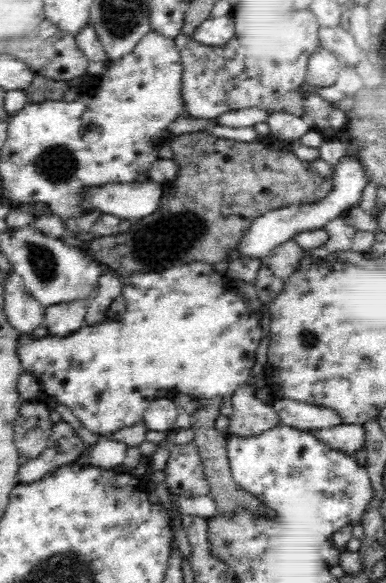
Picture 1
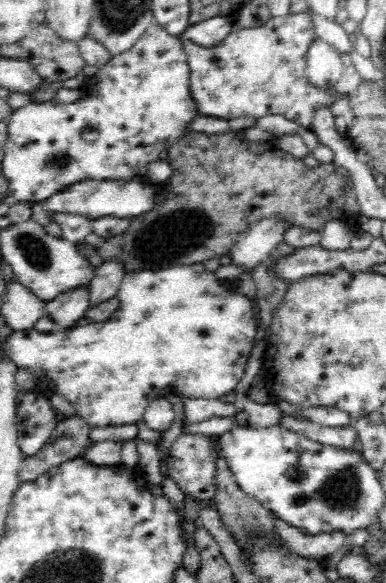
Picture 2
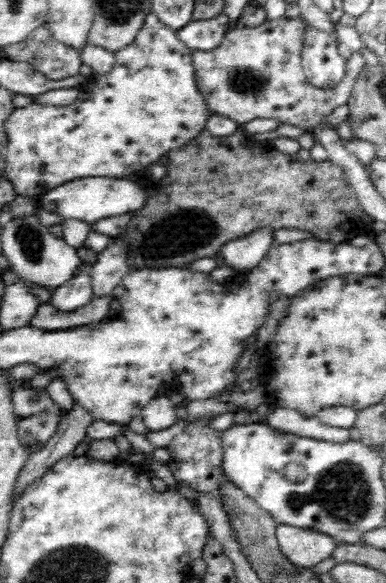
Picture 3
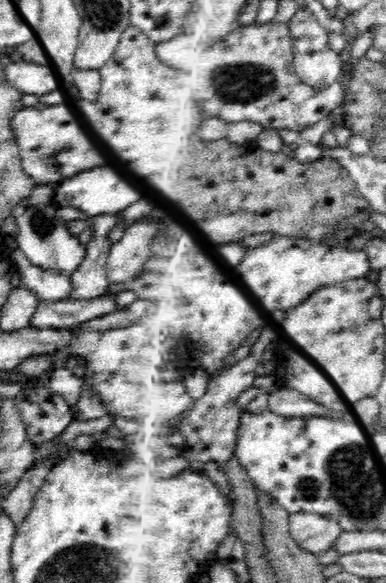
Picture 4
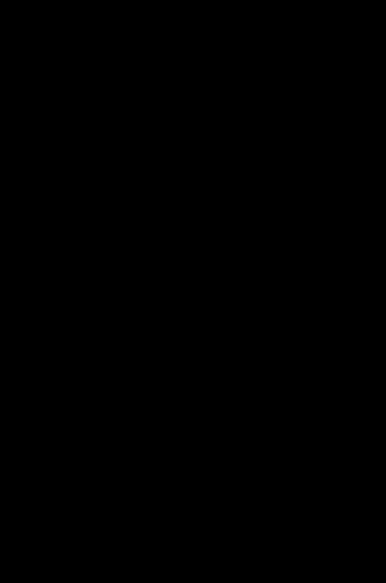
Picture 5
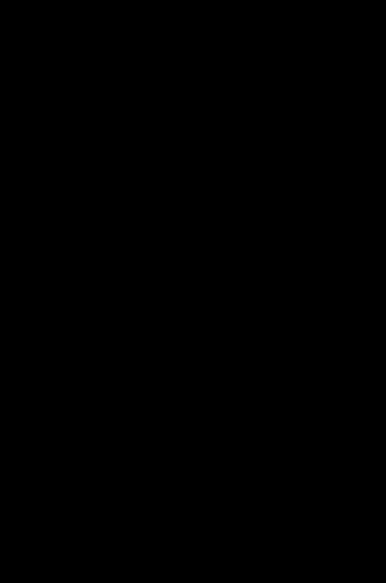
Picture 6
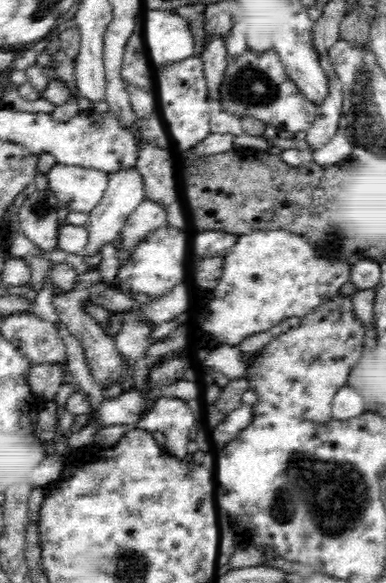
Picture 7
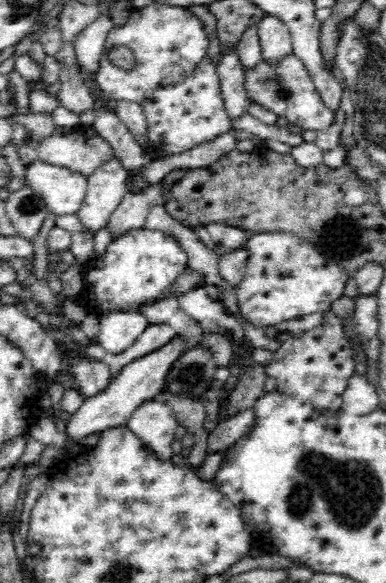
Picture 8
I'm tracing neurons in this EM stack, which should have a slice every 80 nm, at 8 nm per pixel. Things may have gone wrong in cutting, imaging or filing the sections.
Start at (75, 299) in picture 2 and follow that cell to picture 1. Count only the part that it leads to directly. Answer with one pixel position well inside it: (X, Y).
(63, 320)

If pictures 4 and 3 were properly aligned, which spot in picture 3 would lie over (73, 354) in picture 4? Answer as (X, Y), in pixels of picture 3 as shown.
(65, 355)

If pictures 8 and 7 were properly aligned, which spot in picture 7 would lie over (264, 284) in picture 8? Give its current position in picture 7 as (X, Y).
(249, 286)

